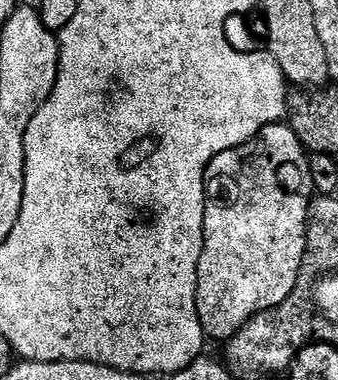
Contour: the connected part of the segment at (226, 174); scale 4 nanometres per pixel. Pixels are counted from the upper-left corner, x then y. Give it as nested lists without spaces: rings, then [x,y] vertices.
[[[285,122],[268,125],[244,145],[220,153],[208,165],[204,209],[206,236],[196,277],[196,313],[207,340],[231,339],[245,323],[252,321],[252,317],[278,307],[280,301],[299,286],[298,278],[303,278],[308,254],[310,200],[315,195],[308,152]]]

